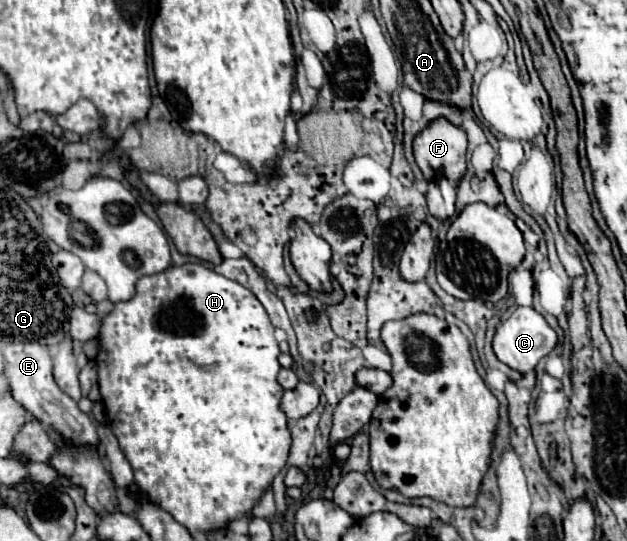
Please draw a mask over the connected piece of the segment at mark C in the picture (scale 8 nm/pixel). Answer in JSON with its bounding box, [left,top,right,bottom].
[493,306,557,374]

